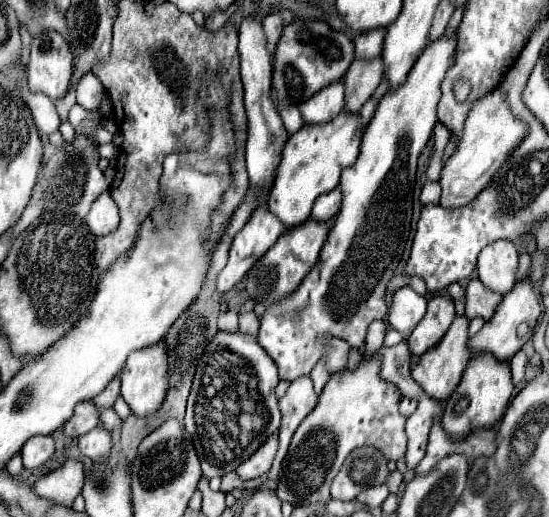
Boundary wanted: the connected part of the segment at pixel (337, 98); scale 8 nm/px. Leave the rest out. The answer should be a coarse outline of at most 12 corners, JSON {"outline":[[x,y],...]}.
{"outline":[[335,81],[299,105],[309,125],[343,111],[343,81]]}

